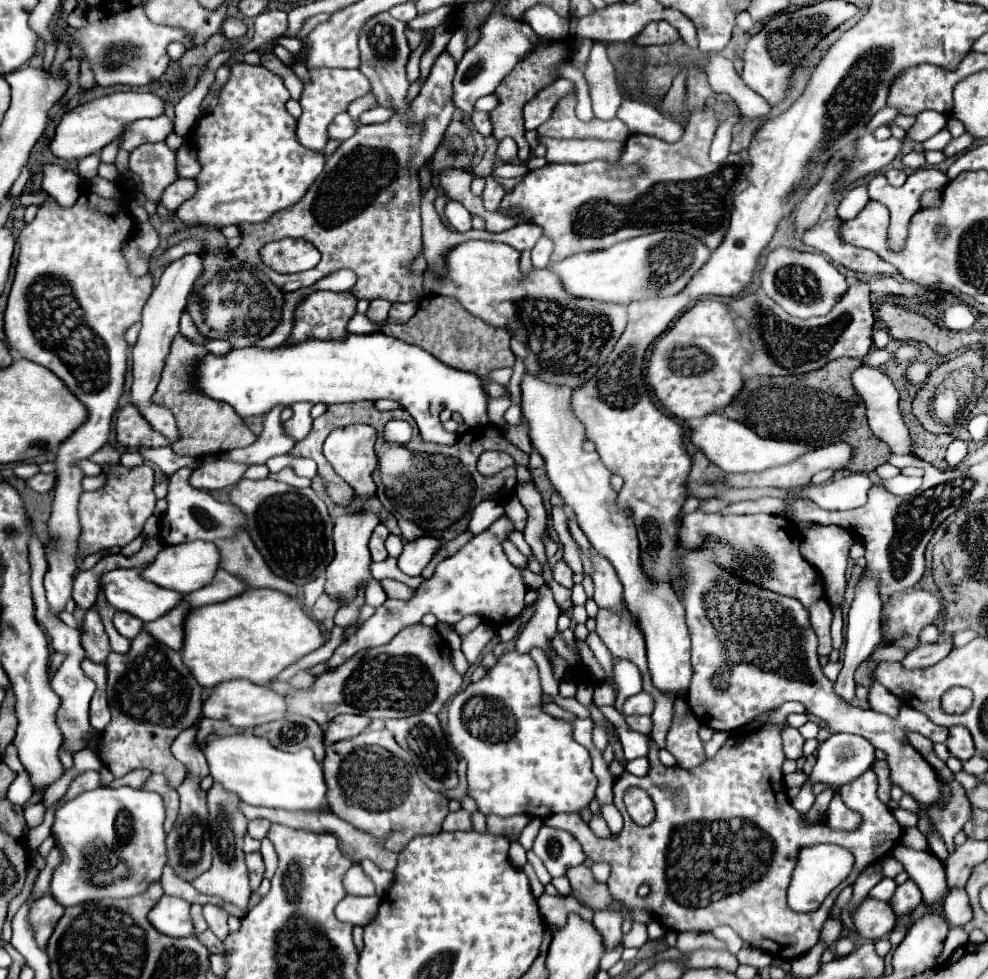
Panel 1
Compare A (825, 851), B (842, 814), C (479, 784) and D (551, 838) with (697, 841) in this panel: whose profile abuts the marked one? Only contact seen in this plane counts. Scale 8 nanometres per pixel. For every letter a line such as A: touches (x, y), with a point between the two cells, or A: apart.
A: touches (832, 890)
B: touches (850, 809)
C: touches (561, 813)
D: touches (568, 833)

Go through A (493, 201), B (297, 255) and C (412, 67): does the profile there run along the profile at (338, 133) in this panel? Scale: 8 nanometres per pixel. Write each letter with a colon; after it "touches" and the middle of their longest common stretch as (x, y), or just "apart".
A: apart
B: apart
C: apart

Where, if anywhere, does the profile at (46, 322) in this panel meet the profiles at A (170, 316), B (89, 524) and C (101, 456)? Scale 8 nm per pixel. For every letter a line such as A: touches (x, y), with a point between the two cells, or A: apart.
A: touches (145, 303)
B: touches (79, 521)
C: touches (97, 449)

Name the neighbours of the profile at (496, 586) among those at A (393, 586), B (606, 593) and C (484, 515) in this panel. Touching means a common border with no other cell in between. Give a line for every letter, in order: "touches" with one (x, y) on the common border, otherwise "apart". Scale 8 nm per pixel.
A: touches (402, 599)
B: apart
C: touches (490, 524)

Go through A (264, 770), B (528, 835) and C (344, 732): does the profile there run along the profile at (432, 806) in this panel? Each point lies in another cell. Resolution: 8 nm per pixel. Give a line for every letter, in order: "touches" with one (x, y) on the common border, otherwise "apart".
A: touches (326, 786)
B: apart
C: touches (347, 738)

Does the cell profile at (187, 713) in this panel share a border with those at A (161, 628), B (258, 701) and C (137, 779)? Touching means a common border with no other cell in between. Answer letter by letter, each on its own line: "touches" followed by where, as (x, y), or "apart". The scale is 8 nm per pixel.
A: touches (160, 642)
B: touches (201, 709)
C: touches (134, 769)

